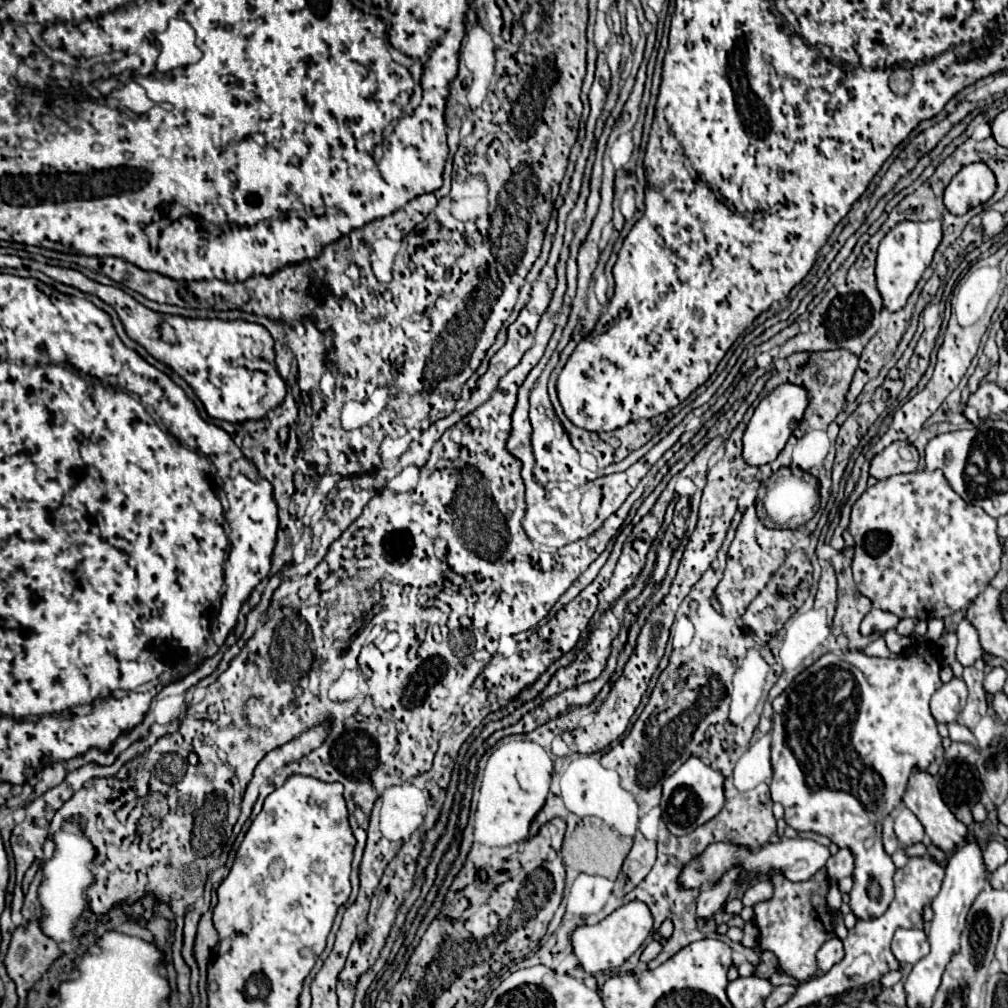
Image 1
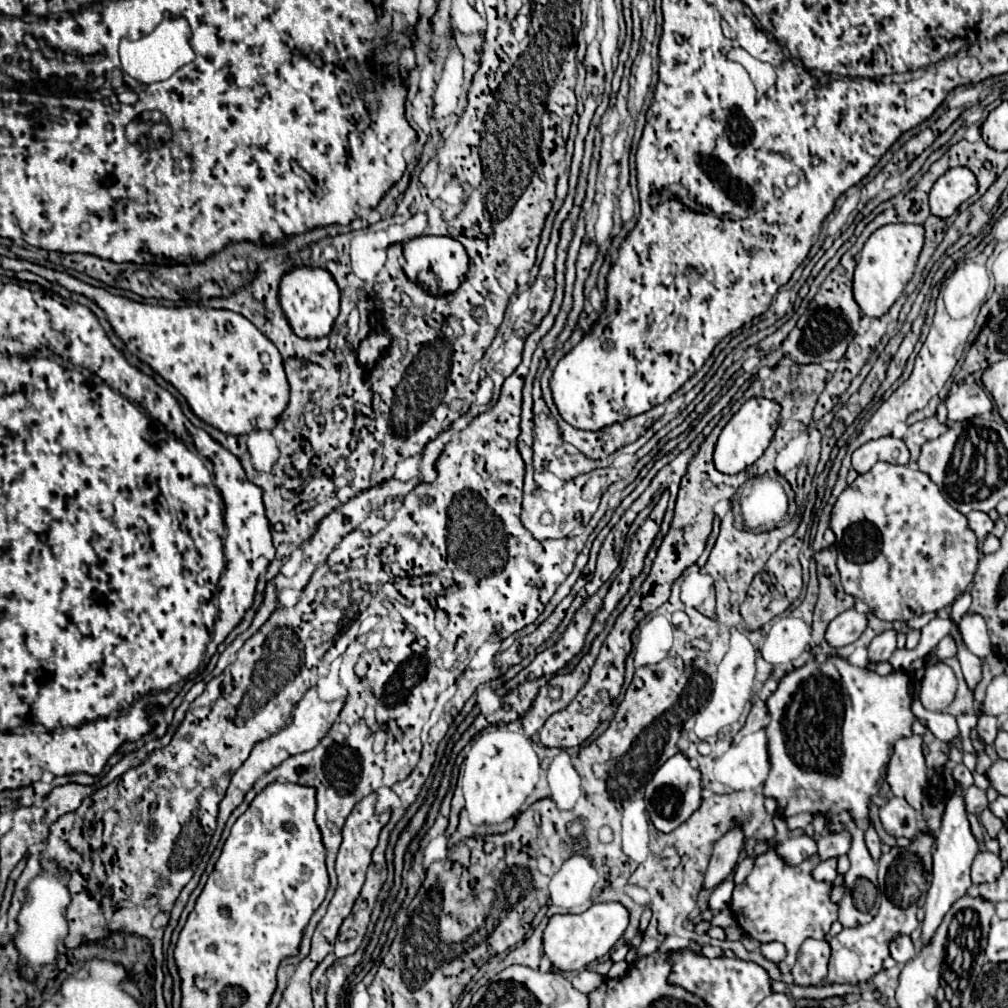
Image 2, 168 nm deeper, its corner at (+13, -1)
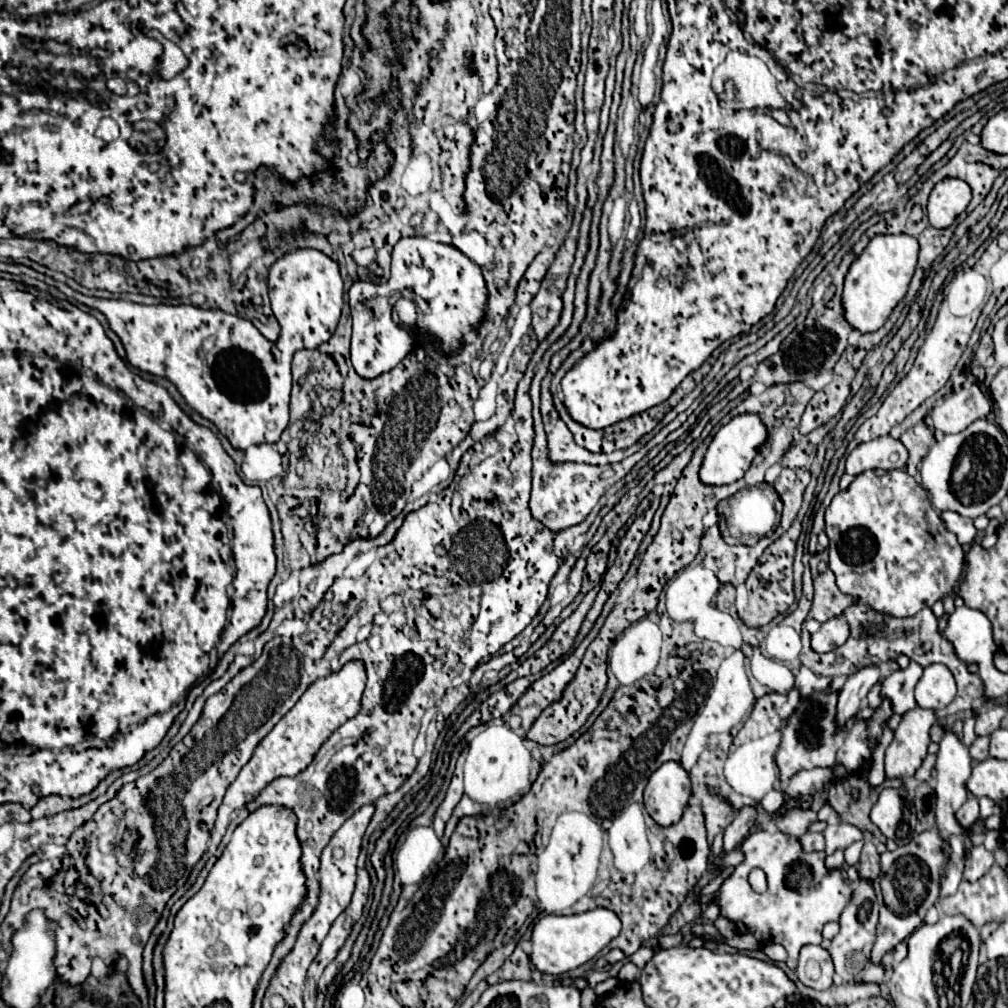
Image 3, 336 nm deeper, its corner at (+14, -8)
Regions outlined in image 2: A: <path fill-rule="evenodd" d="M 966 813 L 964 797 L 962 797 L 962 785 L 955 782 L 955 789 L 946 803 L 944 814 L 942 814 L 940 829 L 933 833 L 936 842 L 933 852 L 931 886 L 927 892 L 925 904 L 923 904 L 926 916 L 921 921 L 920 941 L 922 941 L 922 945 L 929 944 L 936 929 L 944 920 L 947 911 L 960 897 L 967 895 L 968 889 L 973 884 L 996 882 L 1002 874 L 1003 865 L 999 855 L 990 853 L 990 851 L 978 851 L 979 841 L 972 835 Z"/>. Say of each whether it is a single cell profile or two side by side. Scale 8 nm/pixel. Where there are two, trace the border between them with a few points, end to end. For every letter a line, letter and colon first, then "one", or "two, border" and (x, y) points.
A: two, border (978, 851), (973, 857), (970, 868), (972, 884)

